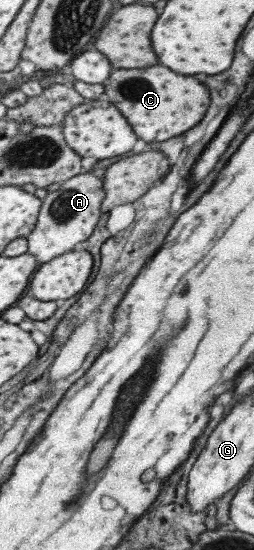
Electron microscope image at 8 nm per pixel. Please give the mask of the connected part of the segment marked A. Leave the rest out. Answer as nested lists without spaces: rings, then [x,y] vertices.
[[[86,171],[65,180],[58,190],[47,194],[39,208],[35,227],[27,236],[27,252],[34,255],[36,262],[41,265],[72,251],[79,242],[84,242],[94,232],[102,215],[104,197],[101,172]]]

